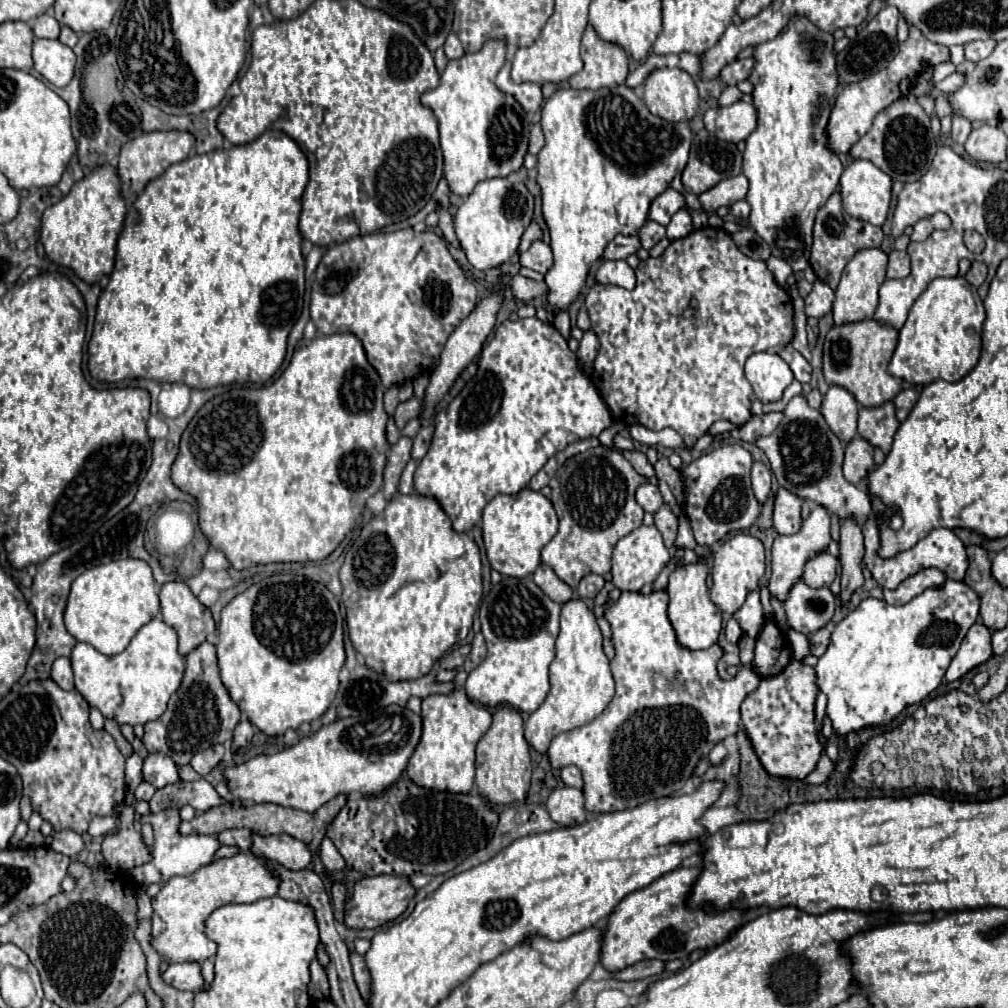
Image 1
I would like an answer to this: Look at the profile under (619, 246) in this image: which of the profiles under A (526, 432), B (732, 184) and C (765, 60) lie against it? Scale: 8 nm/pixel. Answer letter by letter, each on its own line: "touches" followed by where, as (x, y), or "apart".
A: apart
B: apart
C: apart

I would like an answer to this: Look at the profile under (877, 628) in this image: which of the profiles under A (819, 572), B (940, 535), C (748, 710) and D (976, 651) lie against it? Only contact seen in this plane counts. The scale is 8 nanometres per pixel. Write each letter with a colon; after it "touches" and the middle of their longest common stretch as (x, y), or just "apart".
A: apart
B: touches (955, 579)
C: touches (815, 679)
D: touches (958, 649)

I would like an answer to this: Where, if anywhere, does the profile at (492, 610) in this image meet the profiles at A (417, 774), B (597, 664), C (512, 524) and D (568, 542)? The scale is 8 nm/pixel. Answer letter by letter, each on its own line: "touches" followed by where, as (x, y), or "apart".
A: touches (473, 699)
B: touches (550, 664)
C: touches (517, 577)
D: apart

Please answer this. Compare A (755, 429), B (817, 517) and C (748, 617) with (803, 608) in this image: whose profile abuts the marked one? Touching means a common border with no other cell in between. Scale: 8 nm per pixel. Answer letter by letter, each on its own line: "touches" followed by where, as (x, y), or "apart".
A: apart
B: touches (790, 588)
C: apart

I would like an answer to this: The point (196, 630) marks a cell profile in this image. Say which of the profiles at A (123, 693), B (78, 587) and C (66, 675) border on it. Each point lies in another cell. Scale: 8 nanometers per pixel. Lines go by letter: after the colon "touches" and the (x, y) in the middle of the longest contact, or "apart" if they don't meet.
A: touches (174, 631)
B: touches (159, 600)
C: apart

